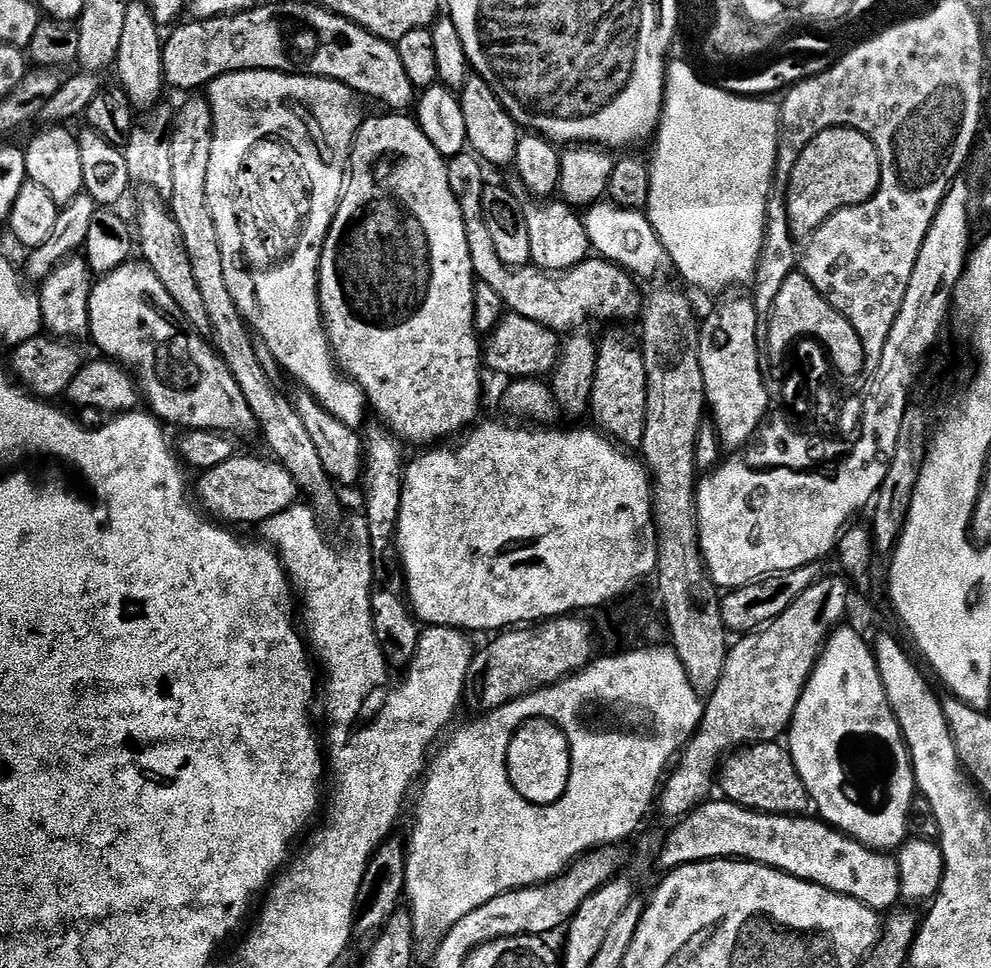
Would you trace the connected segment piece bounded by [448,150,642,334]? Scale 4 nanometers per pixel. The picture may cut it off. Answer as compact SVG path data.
M471 150L460 152L448 160L450 186L462 206L470 242L470 258L477 281L489 285L509 313L530 318L530 322L552 328L557 334L567 333L572 330L567 328L572 328L575 324L586 323L588 316L593 316L596 320L612 320L617 316L624 320L627 316L641 315L642 296L640 300L640 292L636 289L637 281L632 273L603 258L586 258L566 272L540 278L544 280L520 280L521 273L509 268L506 262L502 262L502 258L498 258L498 250L494 250L494 241L490 239L490 230L486 230L482 206L482 194L486 187L484 171L485 165Z

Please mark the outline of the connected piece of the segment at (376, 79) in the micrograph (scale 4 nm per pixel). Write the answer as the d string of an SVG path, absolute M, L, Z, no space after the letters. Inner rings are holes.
M272 4L269 8L256 6L251 12L209 20L191 19L187 23L174 29L169 36L167 33L164 40L164 79L169 89L181 88L188 94L192 92L191 88L203 89L227 72L282 72L292 76L321 76L323 80L337 80L351 92L361 97L369 96L396 114L411 109L418 96L417 89L406 76L399 50L393 41L370 34L370 30L339 16L337 12L331 12L327 6Z

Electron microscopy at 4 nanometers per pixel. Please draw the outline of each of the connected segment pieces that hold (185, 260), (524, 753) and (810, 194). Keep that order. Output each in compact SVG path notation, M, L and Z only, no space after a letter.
M141 187L138 191L138 222L136 221L136 234L138 246L142 248L141 256L146 265L154 270L159 281L162 282L171 298L182 310L183 316L200 336L209 337L212 333L210 317L207 313L203 297L194 278L188 250L180 227L176 224L169 211L168 202L161 198L152 188Z
M531 719L517 730L508 748L507 775L522 798L534 805L552 805L568 789L572 773L571 741L546 719Z
M831 127L816 135L803 148L784 190L787 224L793 240L807 243L841 209L875 199L879 186L881 156L868 135L848 127Z

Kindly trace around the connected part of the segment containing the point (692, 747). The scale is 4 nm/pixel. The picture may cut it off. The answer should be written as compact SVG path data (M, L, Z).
M835 575L829 580L828 577L822 578L814 586L810 586L810 590L806 590L806 594L802 594L802 598L798 598L798 602L794 602L794 606L790 606L790 610L783 612L777 620L773 620L771 624L755 632L741 635L737 639L740 641L737 644L735 641L729 647L722 678L716 689L707 697L702 722L695 736L684 745L679 753L678 763L663 781L662 791L658 796L658 808L669 816L669 821L675 822L680 817L688 815L713 795L721 763L733 750L760 741L776 742L787 733L794 710L802 698L804 687L810 678L812 667L816 665L824 643L837 628L845 623L850 612L850 607L848 608L849 581L843 575Z

